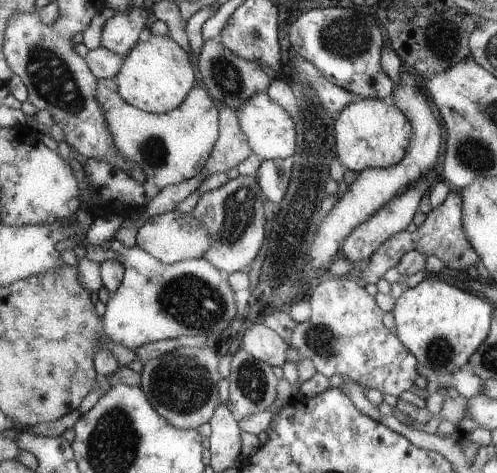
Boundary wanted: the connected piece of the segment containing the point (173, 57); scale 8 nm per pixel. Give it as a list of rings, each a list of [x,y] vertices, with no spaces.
[[[154,35],[148,41],[139,41],[124,58],[124,63],[116,74],[119,94],[129,104],[144,112],[160,115],[178,107],[194,89],[194,71],[190,67],[188,53],[168,35]]]

